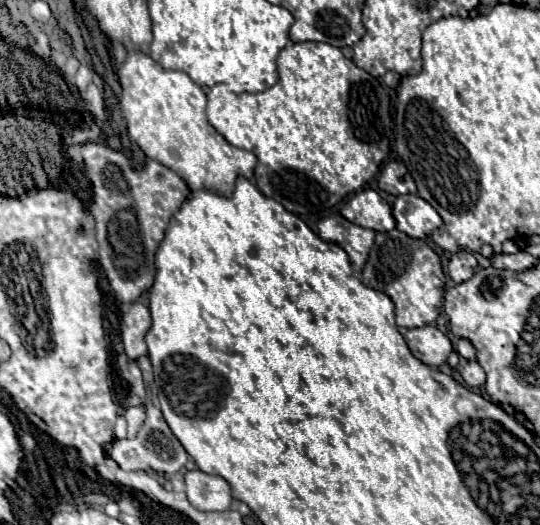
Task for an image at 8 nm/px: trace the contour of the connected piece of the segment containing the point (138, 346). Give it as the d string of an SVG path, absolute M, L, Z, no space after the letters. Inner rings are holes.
M133 302L129 306L129 312L123 316L121 320L121 340L123 340L123 348L125 354L135 360L137 356L147 354L147 346L145 346L145 332L151 326L151 314L149 308L141 302Z

